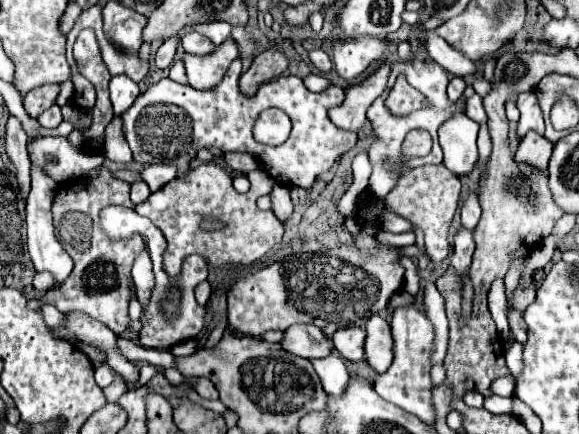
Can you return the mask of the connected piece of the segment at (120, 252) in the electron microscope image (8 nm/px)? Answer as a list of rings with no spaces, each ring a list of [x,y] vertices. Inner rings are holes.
[[[101,167],[97,179],[75,179],[63,183],[53,199],[53,225],[55,237],[63,245],[63,249],[73,259],[75,267],[69,275],[69,281],[63,283],[61,289],[47,291],[43,295],[43,303],[55,305],[61,313],[81,311],[101,323],[105,323],[111,331],[123,333],[127,323],[123,313],[127,313],[129,305],[129,273],[135,255],[145,244],[140,235],[133,235],[129,239],[111,239],[103,233],[99,225],[99,215],[109,205],[123,205],[133,207],[129,199],[131,185],[113,177],[107,167]]]

